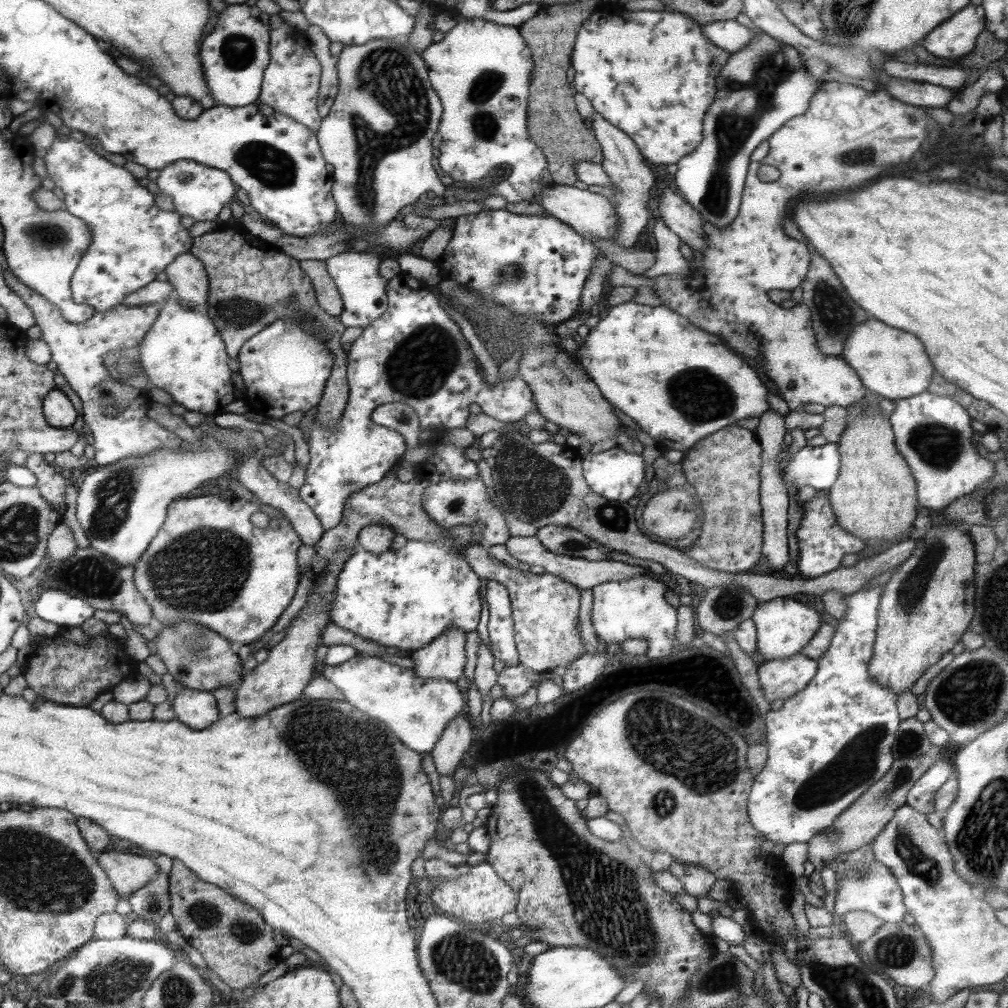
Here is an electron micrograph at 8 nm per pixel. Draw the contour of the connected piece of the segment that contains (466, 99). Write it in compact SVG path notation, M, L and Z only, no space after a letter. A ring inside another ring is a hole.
M481 18L459 19L458 24L445 33L440 42L430 43L420 55L430 70L431 85L443 103L439 128L442 141L438 147L441 172L454 181L480 186L494 168L510 166L511 178L498 180L491 188L490 195L502 196L507 203L520 203L523 200L540 203L545 186L552 186L555 182L543 149L531 138L527 129L535 61L519 27L502 26Z

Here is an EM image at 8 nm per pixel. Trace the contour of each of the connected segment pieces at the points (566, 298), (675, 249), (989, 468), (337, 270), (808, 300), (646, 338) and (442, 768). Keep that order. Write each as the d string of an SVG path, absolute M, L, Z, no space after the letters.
M503 209L458 217L452 240L434 262L443 276L458 282L464 288L478 292L485 298L494 298L495 302L511 307L516 313L533 316L540 322L555 325L570 320L580 312L584 282L589 280L599 256L596 246L550 212L544 212L540 216L512 214Z
M656 215L655 218L652 236L656 241L656 263L644 273L644 276L650 276L652 279L663 275L688 275L691 270L687 261L689 256L680 238L664 224L662 217Z
M927 390L910 398L896 400L896 410L890 418L891 426L895 431L895 442L903 457L910 465L916 482L919 483L919 503L922 508L931 508L940 512L954 501L967 497L982 486L986 486L988 480L995 475L994 463L982 457L974 444L972 444L972 420L968 412L962 408L962 404L952 397L932 394Z
M352 247L345 248L340 254L334 254L325 261L328 274L336 283L343 300L343 313L338 319L347 328L358 326L358 328L366 329L377 318L382 317L387 309L387 290L390 280L380 276L381 262L380 255L372 253L370 248L355 251Z
M811 248L810 272L806 280L802 282L802 306L812 313L813 326L815 329L815 338L818 348L825 355L841 356L844 350L844 342L858 323L862 324L865 320L872 318L871 314L866 312L861 306L858 306L848 291L842 286L841 280L836 277L828 260L821 257Z
M626 301L612 307L588 332L584 346L569 354L603 390L604 398L657 439L663 450L685 452L709 434L743 418L760 418L770 408L766 402L768 389L758 373L727 347L718 335L700 330L671 308Z
M469 714L458 715L452 720L434 746L432 760L437 771L442 776L453 776L455 770L461 766L462 756L470 749L474 737L473 722Z

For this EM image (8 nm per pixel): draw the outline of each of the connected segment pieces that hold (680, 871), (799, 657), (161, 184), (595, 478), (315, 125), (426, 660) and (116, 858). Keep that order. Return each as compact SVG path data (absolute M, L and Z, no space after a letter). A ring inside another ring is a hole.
M674 861L669 871L684 883L686 893L697 898L706 897L717 879L707 867L694 866L687 862Z
M803 652L788 658L774 658L770 661L761 661L757 666L757 676L762 692L770 704L776 701L787 701L810 684L818 670L818 661L808 658Z
M176 161L168 164L155 178L160 192L172 198L176 213L194 218L196 223L210 222L214 225L216 216L234 200L236 194L235 182L232 182L227 171L194 161Z
M620 446L596 454L590 452L583 459L583 475L596 494L604 495L604 498L613 501L627 502L642 484L642 460L644 458L640 454L626 452Z
M279 13L270 15L271 22L271 62L264 72L263 88L255 104L268 104L275 112L286 114L296 122L303 123L317 134L322 118L318 116L318 86L320 86L320 62L308 50L310 46L300 46L292 26L280 17Z
M448 629L430 645L415 650L410 655L414 660L413 670L420 681L447 679L457 682L464 676L467 664L466 631Z
M108 852L98 857L123 898L128 898L135 890L152 880L159 869L154 859L137 854Z

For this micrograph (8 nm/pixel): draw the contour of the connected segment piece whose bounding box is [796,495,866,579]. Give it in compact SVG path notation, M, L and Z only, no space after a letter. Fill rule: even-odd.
M816 495L803 506L803 519L796 530L799 546L798 570L803 578L822 577L842 566L846 554L860 554L865 542L843 530L835 518L835 511L829 497Z

